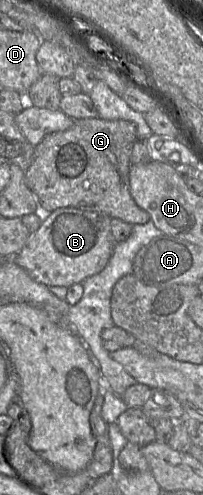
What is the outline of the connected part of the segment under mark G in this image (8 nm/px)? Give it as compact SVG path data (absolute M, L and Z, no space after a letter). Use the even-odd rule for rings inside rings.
M85 118L64 131L46 135L34 147L25 183L47 212L73 207L96 211L130 224L145 224L149 214L133 200L129 188L131 152L137 126L127 120Z

